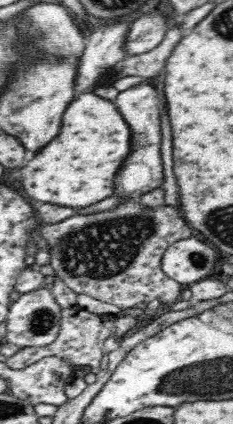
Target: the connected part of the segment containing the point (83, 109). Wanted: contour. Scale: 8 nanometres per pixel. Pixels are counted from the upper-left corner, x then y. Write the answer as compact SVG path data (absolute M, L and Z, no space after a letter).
M90 91L78 93L70 102L70 108L66 108L64 112L62 132L20 170L22 186L26 196L31 200L78 209L86 208L114 194L114 176L120 168L120 162L126 160L128 154L130 154L130 128L126 126L125 118L120 114L115 101L104 99Z

